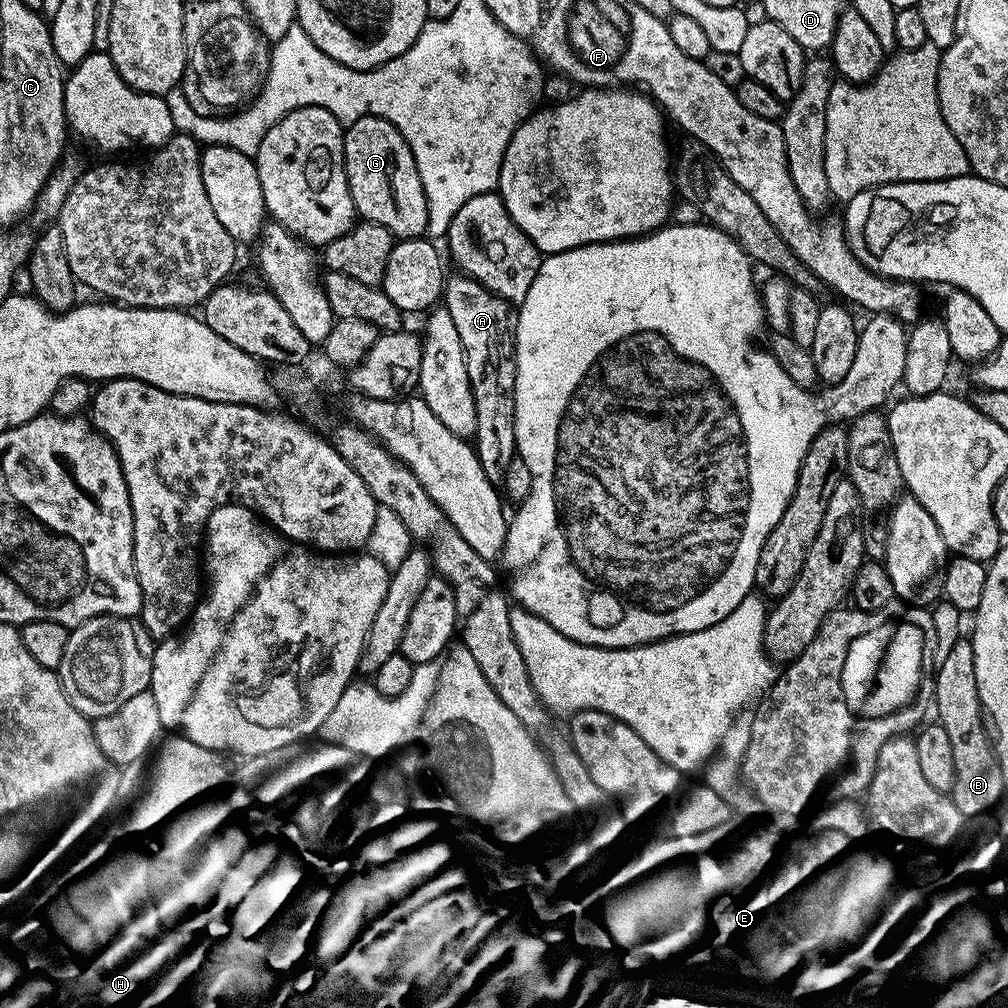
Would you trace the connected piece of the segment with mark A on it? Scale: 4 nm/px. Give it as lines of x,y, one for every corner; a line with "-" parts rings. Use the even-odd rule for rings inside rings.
463,274
449,275
442,297
443,311
454,322
464,347
466,374
474,394
474,447
486,478
503,485
504,475
517,459
516,451
516,318
513,305

